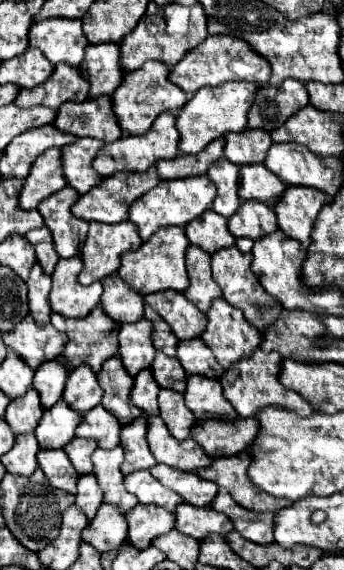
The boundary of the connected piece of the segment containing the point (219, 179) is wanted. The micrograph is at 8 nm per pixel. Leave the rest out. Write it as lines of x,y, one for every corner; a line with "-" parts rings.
221,157
219,161
215,161
215,165
211,165
207,175
217,185
217,199
213,201
213,211
223,217
231,217
241,205
241,199
237,195
239,165
227,161
227,157

